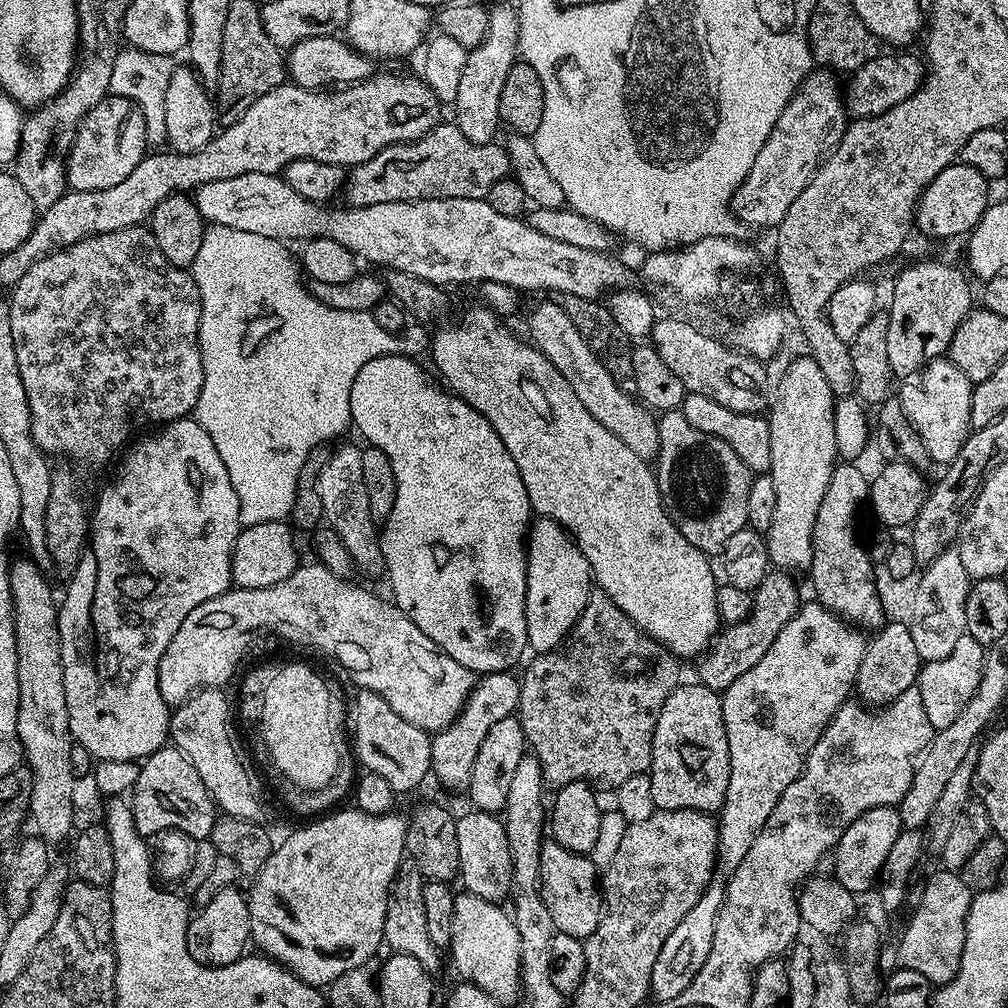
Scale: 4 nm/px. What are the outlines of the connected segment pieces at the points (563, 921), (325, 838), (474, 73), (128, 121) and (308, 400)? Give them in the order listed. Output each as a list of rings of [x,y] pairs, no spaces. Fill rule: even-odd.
[[[551,838],[545,839],[540,855],[540,893],[557,932],[570,934],[570,938],[587,940],[600,921],[602,888],[598,883],[598,869],[591,855],[566,850]]]
[[[355,806],[343,808],[329,811],[327,814],[313,819],[311,822],[305,823],[308,824],[305,828],[300,828],[297,832],[290,833],[281,844],[279,841],[273,847],[270,858],[266,858],[266,866],[262,866],[260,873],[251,881],[252,889],[247,889],[246,892],[248,909],[250,910],[251,943],[253,945],[257,944],[260,947],[257,949],[263,955],[267,956],[269,960],[274,960],[276,963],[284,965],[299,980],[313,986],[333,985],[336,980],[342,978],[348,971],[369,963],[373,959],[372,955],[379,948],[382,948],[384,944],[384,923],[386,922],[386,910],[388,909],[388,894],[392,887],[392,882],[396,878],[396,873],[400,871],[402,861],[406,856],[404,843],[406,842],[406,834],[408,833],[409,817],[407,815],[396,816],[397,814],[385,814],[375,816],[369,812],[362,812]]]
[[[500,4],[488,14],[488,32],[484,40],[471,49],[466,62],[466,70],[462,70],[462,83],[458,85],[458,94],[454,101],[456,117],[454,123],[470,142],[490,144],[497,139],[496,131],[501,131],[500,103],[502,102],[502,86],[506,76],[510,74],[512,65],[518,60],[520,42],[520,19],[516,16],[515,7]]]
[[[109,94],[88,111],[76,131],[76,140],[66,157],[68,188],[74,192],[110,190],[110,186],[118,186],[133,172],[149,148],[146,118],[140,107],[130,98]]]
[[[220,224],[220,240],[207,240],[202,238],[202,246],[198,249],[198,258],[194,258],[191,266],[191,274],[194,282],[200,291],[200,353],[202,354],[202,370],[204,371],[204,381],[202,382],[202,394],[198,394],[198,402],[194,419],[202,426],[202,430],[206,430],[206,434],[210,434],[210,438],[214,438],[214,446],[218,450],[218,455],[222,457],[222,463],[226,466],[226,474],[230,474],[230,486],[234,486],[234,494],[238,494],[238,506],[240,507],[240,523],[247,526],[249,524],[261,524],[262,522],[274,522],[275,520],[284,520],[291,517],[292,508],[295,506],[295,492],[298,486],[298,474],[302,469],[302,464],[306,462],[306,456],[310,450],[319,444],[332,442],[335,436],[343,434],[352,424],[352,415],[350,414],[350,386],[354,386],[354,378],[358,378],[358,370],[362,370],[362,366],[366,366],[366,362],[374,362],[374,358],[388,355],[407,355],[409,353],[408,340],[404,334],[397,334],[386,330],[382,326],[378,326],[375,315],[372,312],[351,312],[350,310],[334,310],[330,306],[326,306],[322,302],[318,302],[318,298],[314,298],[311,294],[309,285],[302,279],[302,268],[292,257],[292,252],[287,243],[274,238],[262,238],[262,234],[246,234],[246,230],[233,230],[231,226],[222,226]]]

